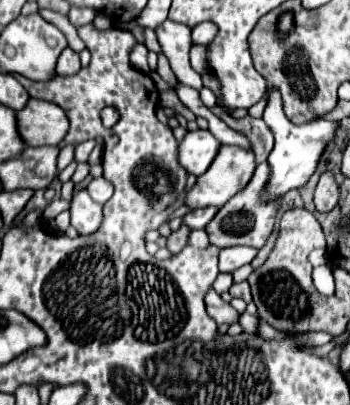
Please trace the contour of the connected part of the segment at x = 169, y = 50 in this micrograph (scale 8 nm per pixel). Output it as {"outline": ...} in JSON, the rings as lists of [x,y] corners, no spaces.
{"outline":[[[166,20],[162,26],[156,28],[156,34],[158,34],[158,42],[162,46],[162,52],[170,60],[170,68],[176,74],[176,78],[186,86],[200,90],[202,78],[198,72],[192,70],[190,56],[188,56],[190,48],[192,48],[192,28]]]}

